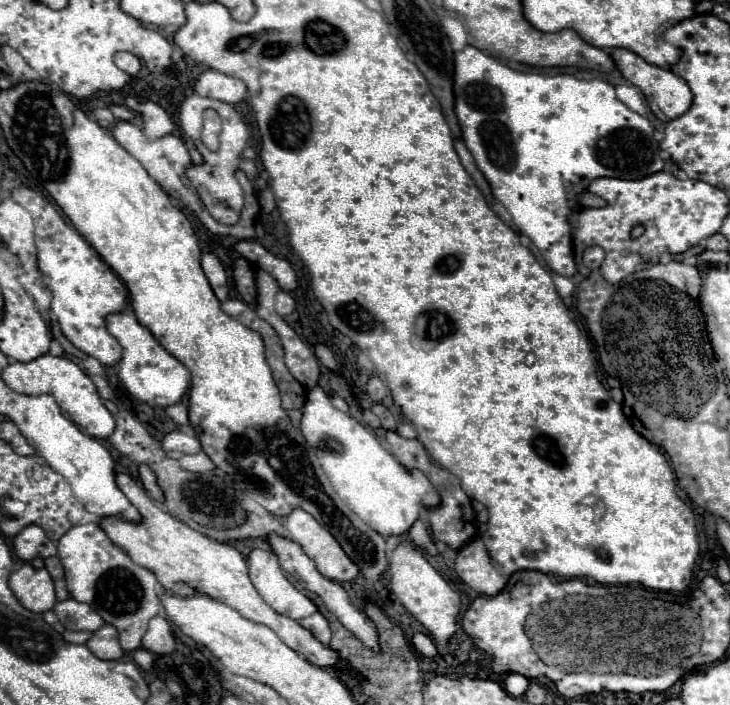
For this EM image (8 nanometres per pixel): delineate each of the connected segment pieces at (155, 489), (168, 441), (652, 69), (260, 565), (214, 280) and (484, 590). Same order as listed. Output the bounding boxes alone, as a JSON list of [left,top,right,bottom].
[[138,464,164,502],[162,432,200,458],[612,48,692,122],[248,550,318,620],[202,254,228,302],[456,536,508,596]]

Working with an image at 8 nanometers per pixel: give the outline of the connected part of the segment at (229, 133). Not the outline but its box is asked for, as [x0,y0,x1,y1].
[186,116,256,224]

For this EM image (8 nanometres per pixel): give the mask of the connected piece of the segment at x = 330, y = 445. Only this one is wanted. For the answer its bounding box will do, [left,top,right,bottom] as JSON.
[300,386,440,536]

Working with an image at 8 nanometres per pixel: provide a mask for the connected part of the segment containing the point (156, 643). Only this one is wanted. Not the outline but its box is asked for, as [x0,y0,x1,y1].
[142,616,174,654]

